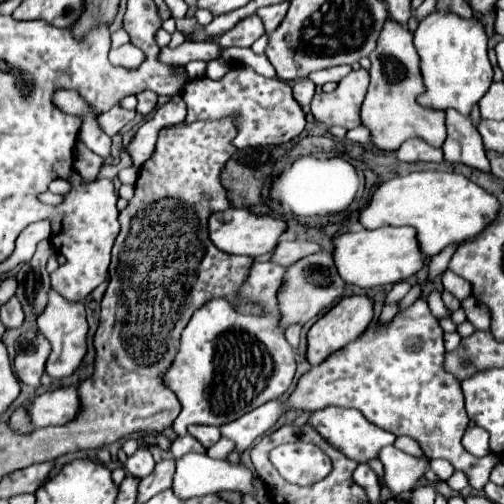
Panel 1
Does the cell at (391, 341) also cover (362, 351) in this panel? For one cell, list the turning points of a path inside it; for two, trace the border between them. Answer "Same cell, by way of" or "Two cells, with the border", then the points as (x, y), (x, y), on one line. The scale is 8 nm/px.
Same cell, by way of (377, 341)

